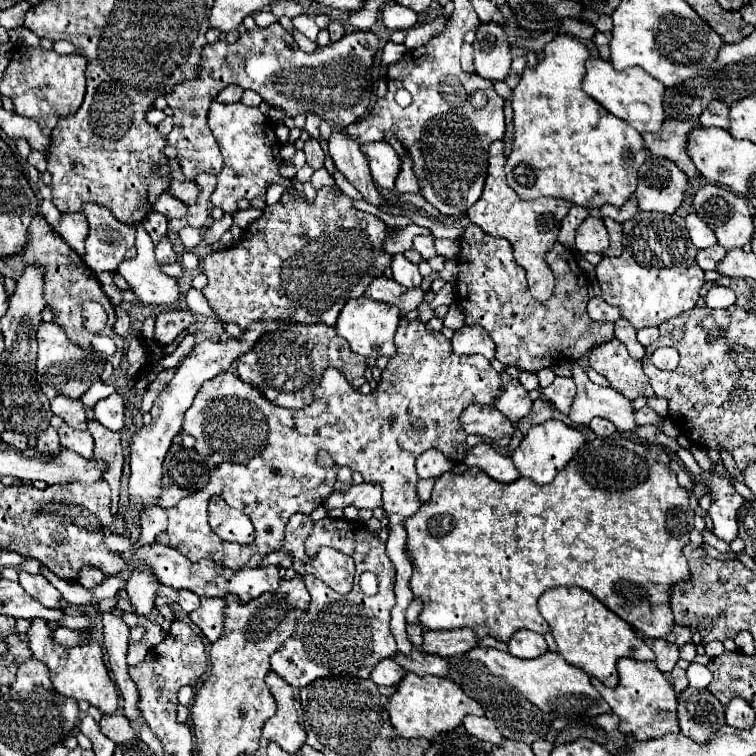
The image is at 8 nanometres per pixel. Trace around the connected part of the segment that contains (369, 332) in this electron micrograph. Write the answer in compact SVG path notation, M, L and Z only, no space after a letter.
M354 298L348 300L346 306L342 308L338 322L336 322L336 334L340 334L350 348L360 354L360 356L392 356L396 354L396 346L394 346L394 334L400 322L400 310L396 310L396 306L384 304L384 302L376 302L376 300L368 300L368 298Z

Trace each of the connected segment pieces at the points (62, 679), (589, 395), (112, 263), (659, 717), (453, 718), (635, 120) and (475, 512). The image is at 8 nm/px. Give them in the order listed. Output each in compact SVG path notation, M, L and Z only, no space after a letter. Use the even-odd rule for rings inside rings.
M34 618L32 626L26 634L28 634L28 644L30 644L30 650L32 650L32 656L38 658L40 662L44 662L50 668L54 688L62 696L68 696L68 698L74 698L74 700L88 700L92 706L100 708L102 714L112 714L118 708L118 690L108 676L108 670L104 666L102 646L94 638L94 634L88 632L88 644L66 648L66 646L52 642L52 630L54 628L50 628L46 620Z
M570 360L570 363L572 377L576 383L576 398L568 414L572 424L588 424L594 416L600 416L610 420L620 432L632 432L638 428L632 400L624 398L612 388L602 388L590 382L588 374L578 362Z
M94 202L84 204L84 214L90 224L83 256L86 266L94 274L114 272L126 250L134 246L134 226L118 222L108 208Z
M620 658L618 674L620 684L616 688L606 688L600 680L592 680L592 684L600 692L600 696L610 704L612 712L620 718L622 732L632 734L636 740L652 740L668 732L680 732L676 718L676 692L654 662Z
M406 672L406 676L396 686L396 692L388 698L386 706L390 714L390 722L402 738L426 738L432 740L440 732L450 732L462 724L464 716L476 714L482 716L484 710L476 700L464 694L460 686L456 686L450 678L438 676L416 676L414 672Z
M590 58L586 62L586 76L582 82L582 88L600 102L608 112L622 118L630 126L634 126L640 134L652 132L658 134L662 130L662 124L666 120L664 114L664 86L656 80L652 80L644 70L640 68L628 68L622 72L614 72L612 64L602 58Z
M596 438L596 440L586 442L582 446L582 450L572 458L572 462L568 462L568 466L564 466L564 470L554 478L554 482L550 482L546 486L538 486L538 484L530 482L528 478L518 478L516 482L500 484L500 482L492 480L490 476L486 476L478 468L468 468L462 474L444 472L434 484L432 498L420 506L418 514L410 516L404 522L406 532L408 532L406 550L408 550L408 558L412 562L412 568L414 568L414 574L410 578L410 590L412 590L414 598L422 600L422 612L418 616L420 624L428 630L470 628L478 636L488 634L488 636L492 636L500 642L508 642L512 638L512 634L520 628L528 628L528 630L536 630L540 634L546 634L548 624L538 612L538 606L536 606L538 598L550 588L578 586L578 588L584 588L586 592L590 592L594 598L598 598L604 606L608 606L614 614L618 614L622 620L626 620L632 628L642 630L650 638L664 638L674 626L672 610L670 610L670 604L668 604L670 588L672 588L674 582L686 580L690 576L686 558L682 554L682 548L688 542L690 532L694 530L694 510L688 504L688 492L682 490L676 482L676 476L668 472L668 460L670 460L668 454L662 452L660 448L656 448L656 446L644 446L644 444L638 444L638 442L632 442L632 440ZM482 626L488 632L480 634Z

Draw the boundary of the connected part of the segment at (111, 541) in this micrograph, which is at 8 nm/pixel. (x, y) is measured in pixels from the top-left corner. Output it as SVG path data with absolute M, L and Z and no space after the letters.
M116 534L104 538L104 544L106 544L108 548L122 553L128 549L132 549L135 543L136 542L133 542L130 538L118 536Z

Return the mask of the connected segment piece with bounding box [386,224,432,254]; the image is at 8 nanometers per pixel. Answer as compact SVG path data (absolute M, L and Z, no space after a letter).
M408 224L404 228L396 228L396 234L386 238L386 252L390 254L402 254L406 250L412 248L412 240L416 236L432 236L432 232L428 228L422 228L422 226L416 226L416 224Z

